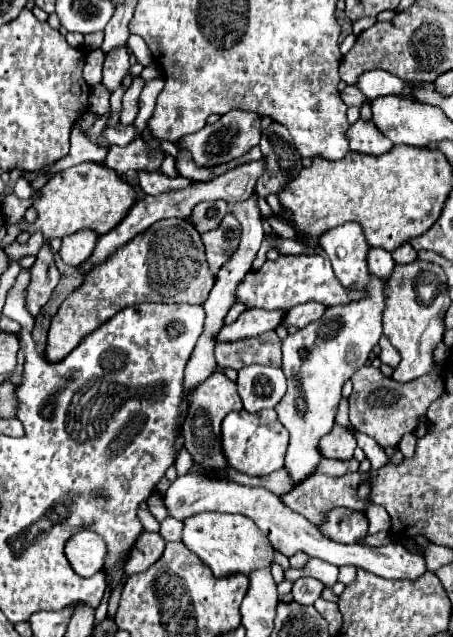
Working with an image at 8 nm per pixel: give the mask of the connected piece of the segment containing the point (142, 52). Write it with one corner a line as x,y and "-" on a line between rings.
130,35
127,40
127,46
131,53
136,57
137,62
144,67
153,62
153,57
148,46
140,36

